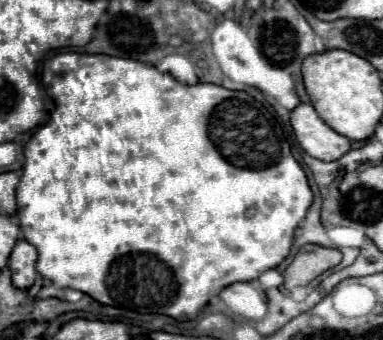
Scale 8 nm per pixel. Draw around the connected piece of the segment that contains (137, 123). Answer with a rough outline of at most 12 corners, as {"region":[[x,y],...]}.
{"region":[[55,54],[37,272],[195,320],[313,192],[261,102]]}

